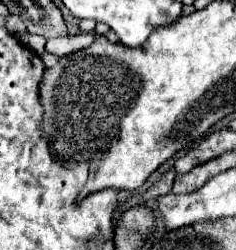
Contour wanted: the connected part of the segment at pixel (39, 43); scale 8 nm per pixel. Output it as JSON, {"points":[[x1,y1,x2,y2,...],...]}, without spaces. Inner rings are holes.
{"points":[[23,33,19,39,21,39,21,43,23,43,27,49,35,51,37,55,41,55,41,53,45,51,45,39,43,39,43,37,39,37,39,35,29,35,29,33]]}

